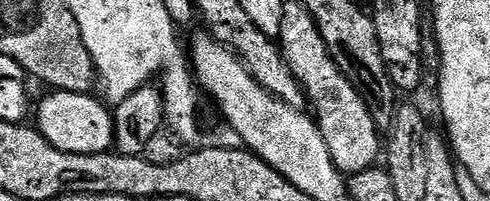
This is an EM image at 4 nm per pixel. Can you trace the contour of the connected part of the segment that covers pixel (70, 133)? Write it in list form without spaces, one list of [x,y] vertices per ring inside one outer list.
[[[52,90],[51,95],[44,97],[40,103],[37,103],[37,111],[39,107],[39,123],[37,129],[45,137],[45,141],[49,141],[49,145],[53,145],[57,149],[61,149],[65,153],[81,153],[88,155],[89,153],[105,153],[111,151],[115,145],[115,120],[112,112],[109,110],[108,104],[102,98],[94,99],[94,94],[88,93],[69,93],[68,91]]]

